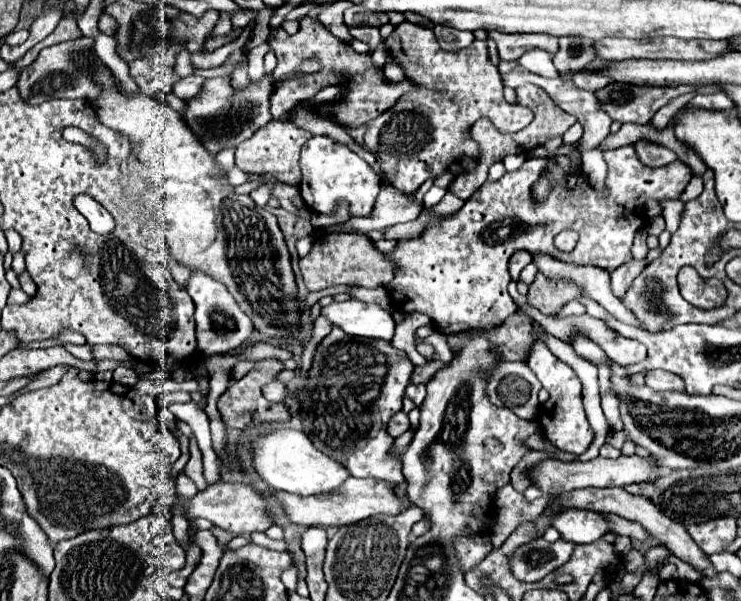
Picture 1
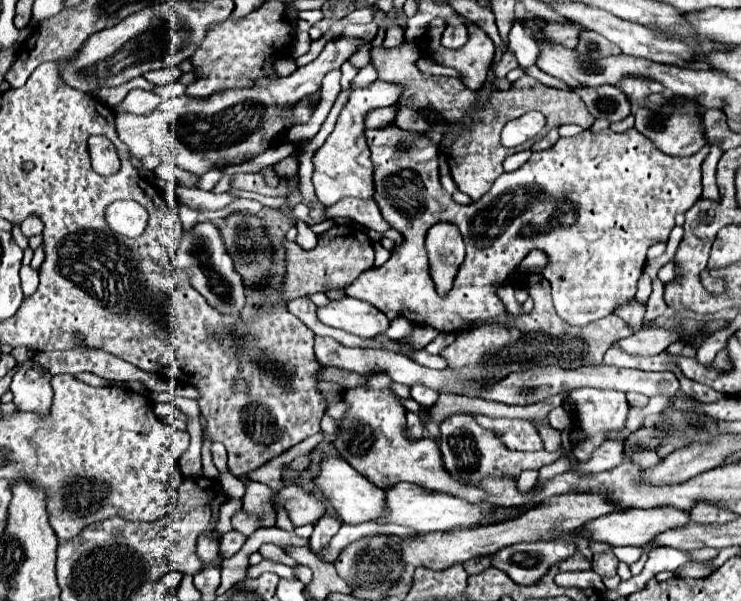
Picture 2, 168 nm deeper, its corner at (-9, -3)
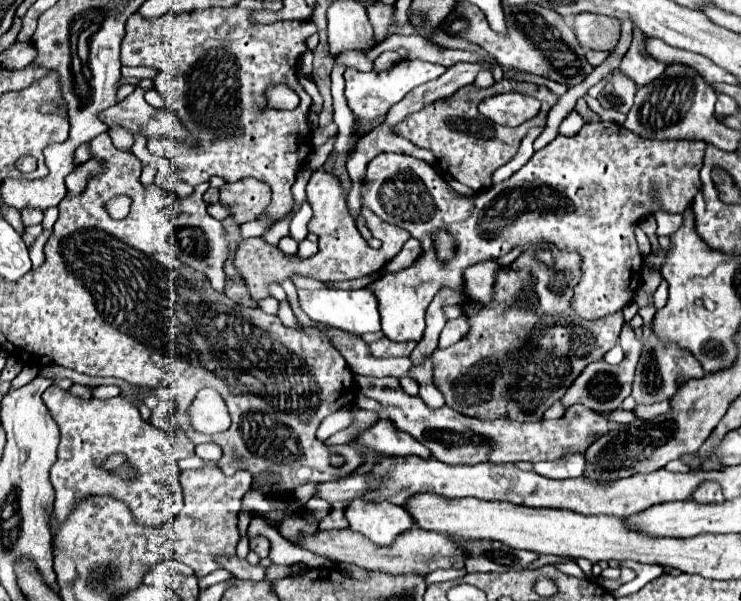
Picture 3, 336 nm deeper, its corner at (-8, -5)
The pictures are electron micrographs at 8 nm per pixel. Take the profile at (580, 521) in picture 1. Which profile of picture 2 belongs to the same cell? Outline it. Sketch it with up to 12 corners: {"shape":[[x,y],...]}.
{"shape":[[675,507],[629,509],[587,521],[591,541],[647,545],[689,523]]}

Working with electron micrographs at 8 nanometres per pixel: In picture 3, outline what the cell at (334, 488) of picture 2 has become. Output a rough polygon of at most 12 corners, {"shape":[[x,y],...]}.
{"shape":[[354,499],[352,531],[390,547],[416,525],[404,507]]}

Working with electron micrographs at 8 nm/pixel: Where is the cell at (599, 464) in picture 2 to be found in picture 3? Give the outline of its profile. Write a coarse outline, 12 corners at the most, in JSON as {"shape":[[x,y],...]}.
{"shape":[[584,453],[534,465],[534,473],[552,479],[582,477]]}

